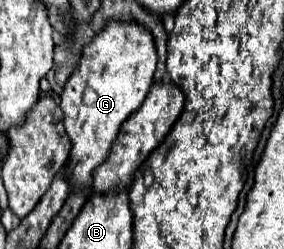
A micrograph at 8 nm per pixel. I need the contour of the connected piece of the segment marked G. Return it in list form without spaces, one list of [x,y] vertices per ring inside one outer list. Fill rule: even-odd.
[[[109,20],[93,40],[83,46],[79,64],[61,94],[65,130],[73,142],[71,154],[77,158],[77,166],[73,166],[73,186],[77,186],[77,182],[93,184],[93,166],[99,166],[105,154],[109,154],[109,146],[121,122],[143,104],[153,84],[155,68],[155,38],[151,30],[139,22]]]

